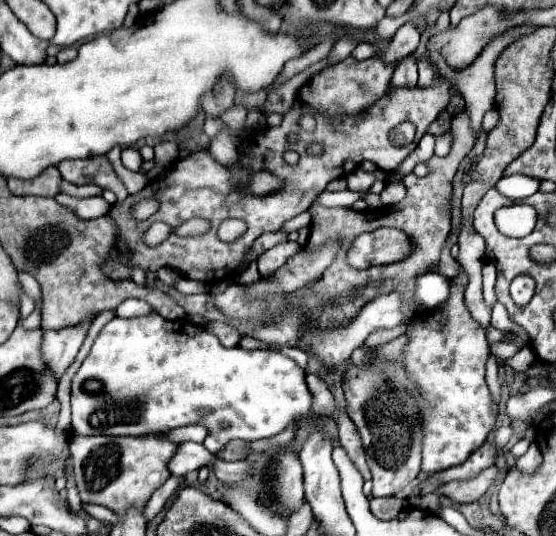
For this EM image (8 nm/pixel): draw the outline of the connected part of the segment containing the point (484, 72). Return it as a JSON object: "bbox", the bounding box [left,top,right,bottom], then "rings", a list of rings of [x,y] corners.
{"bbox":[441,24,537,138],"rings":[[[533,24],[515,26],[515,28],[511,28],[509,32],[505,32],[503,36],[493,38],[493,40],[487,44],[487,48],[479,54],[477,62],[473,62],[473,66],[471,66],[469,70],[463,70],[463,72],[453,72],[453,70],[449,70],[449,66],[445,66],[445,68],[441,70],[441,74],[443,74],[445,78],[449,78],[449,80],[457,86],[457,90],[463,94],[465,104],[467,104],[469,114],[471,114],[471,127],[475,132],[475,138],[478,137],[481,129],[483,114],[495,106],[495,62],[497,62],[499,54],[501,54],[501,52],[503,52],[509,44],[513,44],[515,40],[519,40],[519,38],[523,38],[523,36],[527,36],[527,34],[535,32],[535,30],[537,30],[537,26],[533,26]]]}

